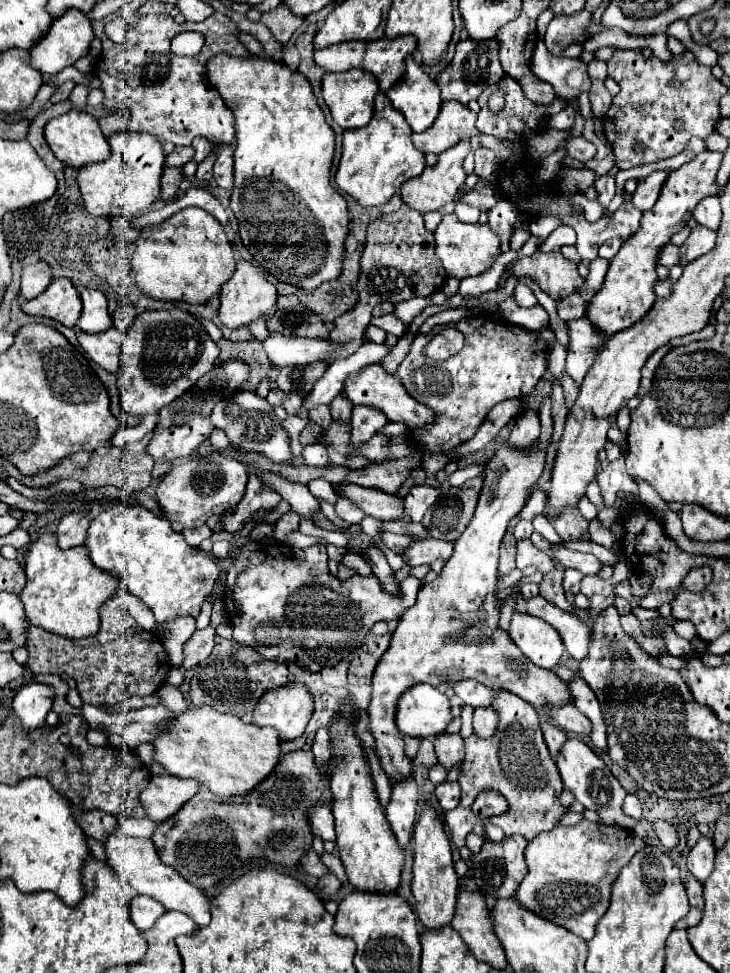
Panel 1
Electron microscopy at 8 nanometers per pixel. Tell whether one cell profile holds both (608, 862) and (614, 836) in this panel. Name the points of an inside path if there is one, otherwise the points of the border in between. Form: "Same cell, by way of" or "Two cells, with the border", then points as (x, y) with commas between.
Same cell, by way of (614, 849)

